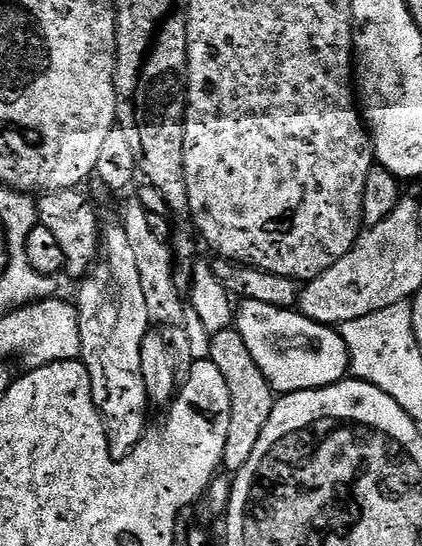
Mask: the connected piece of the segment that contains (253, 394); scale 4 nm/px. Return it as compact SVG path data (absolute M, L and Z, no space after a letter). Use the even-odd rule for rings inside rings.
M235 329L216 332L209 336L210 351L208 358L214 362L216 369L224 377L228 385L228 397L232 405L232 413L228 417L228 438L224 440L224 457L222 467L227 472L237 473L248 465L248 457L256 450L256 441L260 441L260 433L264 433L264 425L268 425L268 417L272 417L272 409L276 402L276 394L270 387L260 366L252 359L244 338Z

